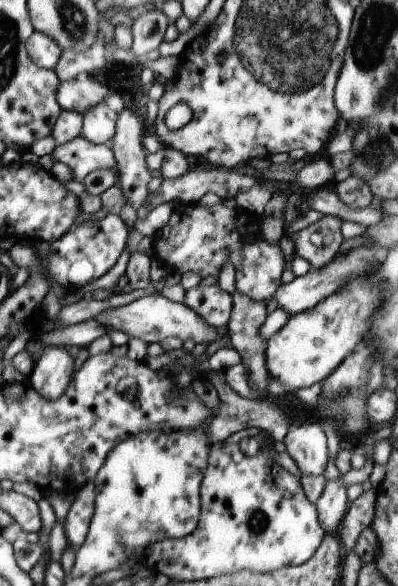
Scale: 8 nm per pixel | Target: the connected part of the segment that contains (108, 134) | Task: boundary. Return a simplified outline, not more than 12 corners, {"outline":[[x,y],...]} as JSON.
{"outline":[[105,101],[83,115],[82,133],[110,145],[118,114]]}

